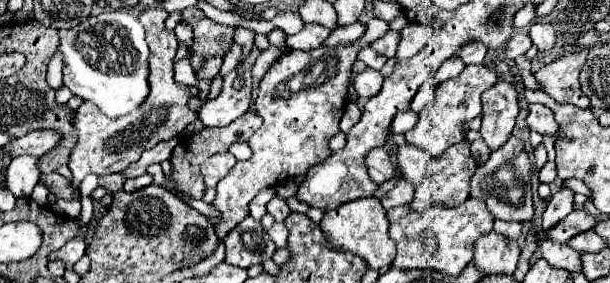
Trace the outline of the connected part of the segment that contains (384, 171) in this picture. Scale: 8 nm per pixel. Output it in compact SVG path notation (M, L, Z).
M377 147L375 151L369 151L367 169L369 169L371 179L377 185L381 185L381 183L385 183L385 181L395 177L395 167L393 167L393 163L389 159L389 153L383 147Z

